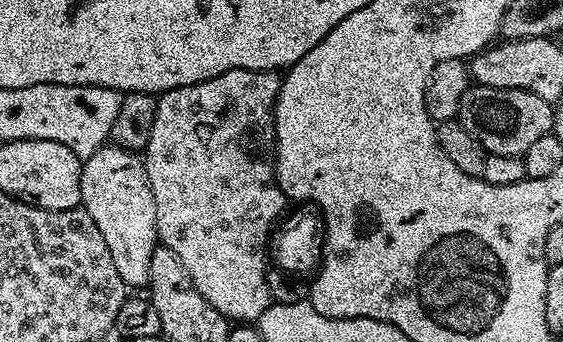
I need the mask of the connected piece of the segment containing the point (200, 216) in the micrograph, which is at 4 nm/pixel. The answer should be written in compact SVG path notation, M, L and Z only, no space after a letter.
M227 70L219 78L160 93L155 126L151 126L151 138L143 153L147 182L155 198L158 241L183 262L183 270L187 270L195 290L230 322L260 321L271 303L265 260L267 264L273 220L282 219L281 211L287 205L287 197L277 185L275 167L273 108L281 82L277 72Z

